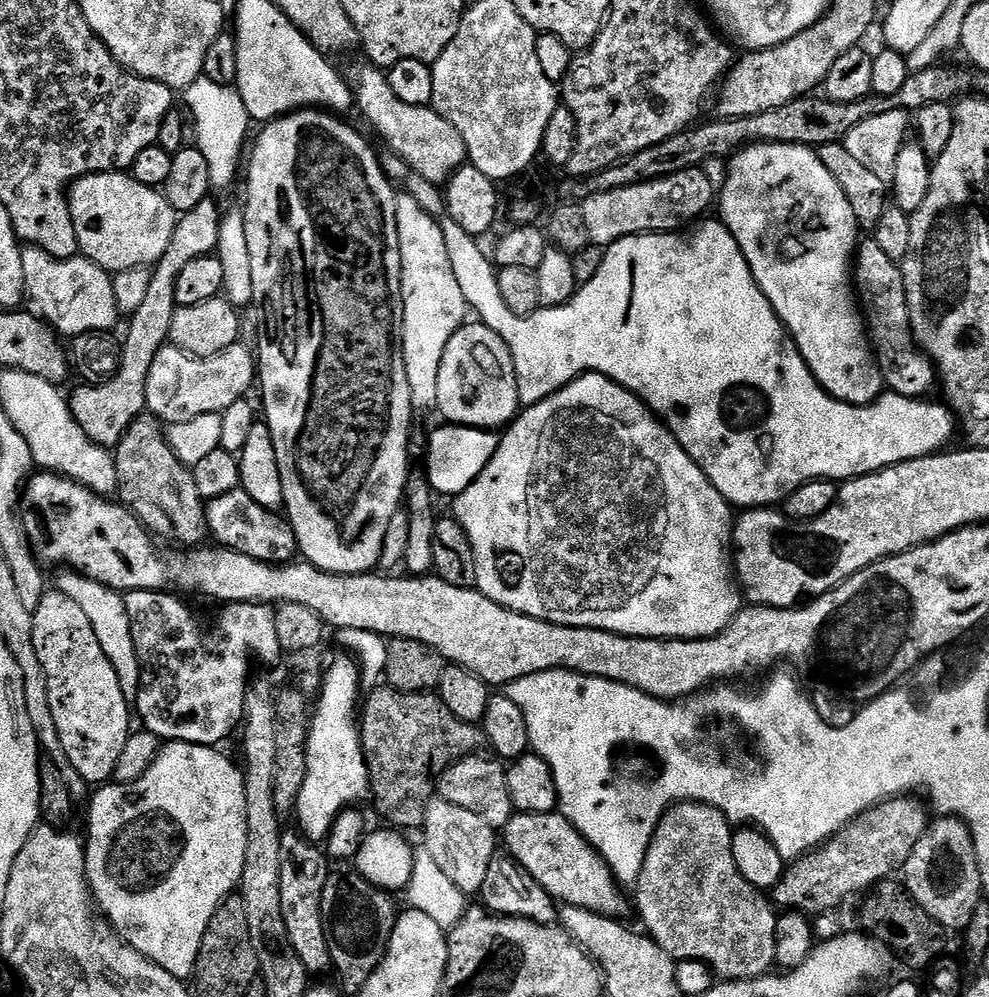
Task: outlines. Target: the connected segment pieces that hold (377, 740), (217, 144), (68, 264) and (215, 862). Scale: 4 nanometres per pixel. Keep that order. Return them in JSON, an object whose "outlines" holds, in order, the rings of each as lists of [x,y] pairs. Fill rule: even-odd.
{"outlines":[[[[377,686],[363,697],[358,723],[364,761],[368,767],[370,800],[376,803],[377,814],[389,820],[392,823],[389,825],[396,830],[423,829],[428,807],[436,796],[436,782],[440,773],[462,758],[477,755],[486,744],[484,729],[480,724],[462,722],[462,718],[450,714],[446,702],[432,692],[399,692],[396,688]]],[[[206,79],[195,80],[189,88],[183,89],[182,96],[188,103],[190,119],[196,124],[195,147],[200,149],[206,166],[210,166],[210,182],[213,189],[228,188],[236,180],[236,171],[241,171],[240,155],[245,155],[244,139],[248,136],[250,117],[242,98],[235,87],[218,86],[218,82]],[[192,111],[192,112],[190,112]]],[[[21,247],[24,290],[29,301],[37,304],[39,315],[52,325],[61,337],[71,338],[87,332],[115,329],[118,305],[112,276],[94,262],[77,254],[71,260],[55,260],[46,250]]],[[[168,742],[161,747],[154,758],[150,770],[138,778],[133,784],[105,783],[91,793],[88,808],[88,836],[84,840],[84,857],[86,858],[86,874],[88,889],[92,892],[93,901],[99,915],[103,916],[118,935],[134,950],[138,950],[146,958],[150,958],[162,970],[174,974],[179,980],[187,981],[192,975],[196,959],[202,946],[202,938],[206,934],[206,926],[210,926],[210,918],[214,918],[214,910],[227,896],[237,891],[242,878],[242,866],[246,862],[246,786],[244,773],[228,756],[220,753],[221,749],[207,744],[181,744]]]]}

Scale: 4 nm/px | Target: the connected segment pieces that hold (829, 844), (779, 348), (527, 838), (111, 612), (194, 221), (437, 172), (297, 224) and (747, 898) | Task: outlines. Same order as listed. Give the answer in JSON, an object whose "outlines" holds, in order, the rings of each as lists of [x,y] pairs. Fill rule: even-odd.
{"outlines":[[[[911,795],[883,800],[880,804],[875,804],[873,808],[867,808],[861,816],[853,818],[843,830],[831,836],[825,844],[821,844],[820,847],[807,852],[805,856],[799,856],[797,860],[791,861],[785,867],[782,878],[776,883],[776,887],[771,889],[771,903],[780,910],[813,914],[812,912],[828,912],[831,908],[838,907],[843,900],[850,899],[851,896],[858,895],[857,897],[859,897],[861,894],[867,893],[881,880],[895,877],[903,869],[910,854],[914,854],[914,846],[918,846],[918,838],[922,838],[929,823],[929,809]]],[[[447,214],[439,217],[440,229],[446,238],[446,250],[450,254],[450,266],[454,270],[454,278],[458,278],[458,286],[462,286],[462,294],[466,298],[469,309],[475,315],[476,312],[480,315],[477,316],[479,323],[494,330],[494,334],[498,334],[498,338],[506,342],[514,358],[518,390],[522,394],[525,405],[531,406],[542,402],[547,396],[556,393],[559,388],[565,388],[571,380],[576,380],[579,376],[589,372],[609,376],[615,384],[621,384],[627,392],[633,392],[639,400],[647,404],[649,412],[659,417],[664,427],[671,432],[672,437],[680,443],[682,450],[686,450],[689,458],[708,475],[708,481],[716,487],[718,494],[722,494],[722,498],[737,509],[776,506],[794,490],[798,490],[798,486],[806,483],[807,480],[835,480],[837,482],[854,480],[857,476],[869,476],[871,472],[881,472],[883,468],[889,468],[907,460],[920,460],[923,456],[939,453],[945,447],[943,444],[951,438],[952,431],[957,431],[958,424],[953,413],[943,403],[927,404],[929,402],[927,399],[899,396],[896,392],[889,391],[881,394],[873,404],[847,404],[841,400],[835,400],[814,378],[810,366],[804,361],[795,342],[788,335],[788,329],[784,327],[778,314],[762,294],[734,234],[719,219],[707,220],[675,234],[631,236],[609,244],[598,274],[594,274],[590,282],[579,285],[570,302],[557,308],[542,306],[534,314],[519,316],[514,314],[514,310],[510,310],[510,306],[506,306],[506,302],[502,302],[502,294],[498,290],[496,281],[497,269],[489,257],[488,260],[484,257],[483,250],[476,245],[479,243],[470,234],[466,234],[466,230],[462,230],[462,226],[454,222],[454,218],[450,218]]],[[[559,811],[546,814],[522,812],[513,815],[511,822],[502,829],[502,844],[508,855],[514,857],[532,875],[534,882],[538,882],[538,886],[542,886],[542,890],[549,892],[553,900],[561,905],[569,908],[585,908],[600,916],[613,918],[624,918],[628,908],[630,912],[629,897],[628,900],[624,897],[625,889],[612,875],[612,867],[591,848],[588,839],[569,820],[561,816]]],[[[64,570],[61,573],[54,584],[55,591],[74,598],[74,602],[78,602],[82,610],[86,610],[86,618],[90,618],[90,626],[94,626],[94,634],[98,634],[98,642],[102,642],[102,654],[110,658],[110,666],[114,666],[118,674],[122,694],[129,702],[135,701],[140,689],[140,659],[134,646],[130,618],[126,614],[123,595],[113,588],[102,586],[102,582],[94,582],[86,578],[80,572]]],[[[209,198],[198,202],[194,210],[183,213],[177,219],[176,229],[170,238],[170,246],[166,246],[166,254],[151,269],[150,286],[136,312],[131,313],[128,333],[122,336],[120,365],[118,374],[103,384],[84,384],[70,392],[72,416],[82,426],[86,438],[92,444],[114,450],[122,442],[126,430],[139,416],[146,412],[146,378],[150,378],[150,366],[154,366],[154,358],[169,343],[170,322],[177,310],[176,287],[182,270],[186,270],[194,258],[202,258],[215,253],[220,241],[220,222],[222,211]]],[[[367,66],[354,79],[354,104],[362,115],[368,119],[368,124],[389,144],[391,151],[395,155],[404,159],[409,169],[415,175],[426,178],[426,182],[437,186],[447,185],[453,174],[463,168],[468,160],[468,147],[466,142],[462,142],[462,134],[458,134],[458,130],[454,130],[454,126],[450,126],[450,122],[446,122],[446,118],[442,118],[433,110],[431,106],[423,108],[422,106],[410,106],[406,102],[402,102],[402,98],[398,98],[398,94],[394,94],[394,90],[390,90],[390,82],[387,75],[381,69],[375,66]]],[[[302,108],[302,109],[300,109],[300,111],[298,111],[298,112],[289,112],[289,113],[288,113],[288,115],[287,115],[287,116],[280,116],[280,117],[278,117],[278,119],[276,119],[276,120],[270,120],[270,121],[267,121],[267,123],[265,123],[265,124],[264,124],[264,125],[263,125],[263,127],[261,127],[261,128],[264,128],[264,129],[262,129],[262,130],[261,130],[261,132],[260,132],[260,137],[258,137],[258,138],[257,138],[257,140],[256,140],[256,145],[254,145],[254,146],[253,146],[253,148],[252,148],[252,145],[251,145],[251,148],[250,148],[250,156],[251,156],[251,152],[252,152],[252,161],[250,161],[250,162],[249,162],[249,164],[248,164],[248,161],[247,161],[247,164],[246,164],[246,172],[247,172],[247,168],[248,168],[248,201],[246,201],[246,202],[245,202],[245,204],[244,204],[244,208],[243,208],[243,207],[242,207],[242,215],[243,215],[243,218],[244,218],[244,225],[245,225],[245,226],[246,226],[246,243],[248,243],[248,244],[249,244],[249,246],[250,246],[250,267],[251,267],[251,268],[253,268],[253,269],[254,269],[254,309],[255,309],[255,308],[256,308],[256,312],[257,312],[257,314],[258,314],[258,315],[260,315],[260,352],[259,352],[259,348],[258,348],[258,392],[259,392],[259,388],[260,388],[260,392],[261,392],[261,394],[262,394],[262,395],[264,395],[264,412],[263,412],[263,408],[262,408],[262,416],[263,416],[263,419],[264,419],[264,420],[265,420],[265,421],[266,421],[266,423],[267,423],[267,425],[268,425],[268,432],[269,432],[269,434],[270,434],[270,435],[272,435],[272,445],[273,445],[273,446],[274,446],[274,454],[275,454],[275,455],[276,455],[276,457],[277,457],[277,458],[278,458],[278,474],[279,474],[279,475],[280,475],[280,477],[281,477],[281,478],[282,478],[282,494],[283,494],[283,495],[284,495],[284,507],[283,507],[283,511],[284,511],[284,512],[285,512],[285,513],[286,513],[286,519],[287,519],[287,521],[288,521],[288,523],[289,523],[289,524],[291,524],[291,526],[292,526],[292,529],[293,529],[293,530],[294,530],[294,534],[295,534],[295,535],[296,535],[296,546],[297,546],[297,549],[298,549],[298,552],[299,552],[299,555],[300,555],[300,556],[301,556],[301,557],[303,557],[303,559],[304,559],[304,560],[305,560],[305,561],[307,561],[307,563],[309,563],[309,564],[313,564],[313,565],[314,565],[314,567],[316,567],[316,568],[321,568],[321,569],[322,569],[322,570],[326,570],[326,571],[327,571],[327,572],[333,572],[333,573],[334,573],[334,574],[338,574],[338,575],[339,575],[339,576],[357,576],[357,575],[358,575],[358,573],[360,573],[360,572],[372,572],[372,571],[373,571],[373,569],[375,569],[375,568],[376,568],[376,567],[377,567],[377,565],[379,565],[379,563],[380,563],[380,555],[381,555],[381,554],[382,554],[382,542],[386,542],[386,530],[387,530],[387,529],[388,529],[388,528],[389,528],[389,527],[390,527],[390,518],[394,518],[394,514],[395,514],[395,513],[396,513],[396,512],[398,512],[398,511],[401,511],[401,508],[402,508],[402,505],[403,505],[403,504],[404,504],[404,503],[405,503],[405,500],[406,500],[406,489],[407,489],[407,486],[408,486],[408,473],[409,473],[409,471],[410,471],[410,465],[408,465],[408,460],[409,460],[409,461],[410,461],[410,433],[411,433],[411,432],[412,432],[412,431],[413,431],[413,428],[414,428],[414,425],[412,425],[412,412],[413,412],[413,413],[414,413],[414,405],[413,405],[413,403],[412,403],[412,395],[411,395],[411,394],[410,394],[410,382],[409,382],[409,381],[408,381],[408,379],[407,379],[407,378],[406,378],[406,362],[405,362],[405,361],[404,361],[404,351],[403,351],[403,350],[402,350],[402,310],[403,310],[403,309],[404,309],[404,295],[403,295],[403,294],[402,294],[402,286],[401,286],[401,285],[400,285],[400,267],[401,267],[401,266],[402,266],[402,258],[401,258],[401,257],[400,257],[400,247],[399,247],[399,246],[398,246],[398,222],[397,222],[397,221],[396,221],[396,198],[397,198],[397,195],[398,195],[398,192],[397,192],[397,189],[396,189],[396,190],[394,190],[394,189],[392,189],[392,188],[395,188],[395,187],[394,187],[394,184],[393,184],[393,181],[391,181],[391,180],[389,180],[389,179],[388,179],[388,176],[387,176],[387,175],[386,175],[386,174],[385,174],[385,172],[384,172],[384,165],[383,165],[383,163],[382,163],[382,160],[381,160],[381,157],[380,157],[380,156],[379,156],[379,155],[378,155],[378,156],[377,156],[377,157],[376,157],[376,152],[375,152],[375,150],[374,150],[374,149],[372,149],[372,148],[371,148],[371,146],[370,146],[370,145],[368,145],[368,140],[367,140],[367,138],[366,138],[366,137],[364,137],[364,136],[363,136],[363,134],[362,134],[362,133],[360,133],[360,132],[359,132],[359,130],[358,130],[358,129],[356,129],[356,128],[351,128],[351,126],[350,126],[350,125],[348,125],[348,124],[347,124],[347,122],[346,122],[346,121],[344,121],[344,118],[341,118],[341,117],[340,117],[340,116],[339,116],[339,115],[336,115],[336,114],[333,114],[333,113],[331,113],[331,112],[329,112],[329,111],[327,111],[327,110],[321,110],[321,109],[319,109],[319,108]]],[[[697,800],[673,804],[654,830],[640,867],[640,877],[634,885],[634,908],[640,911],[643,927],[653,942],[673,961],[697,960],[707,964],[721,981],[763,976],[776,963],[774,946],[778,912],[761,889],[750,886],[750,882],[738,874],[732,849],[733,831],[728,817],[714,806],[700,804]]]]}

